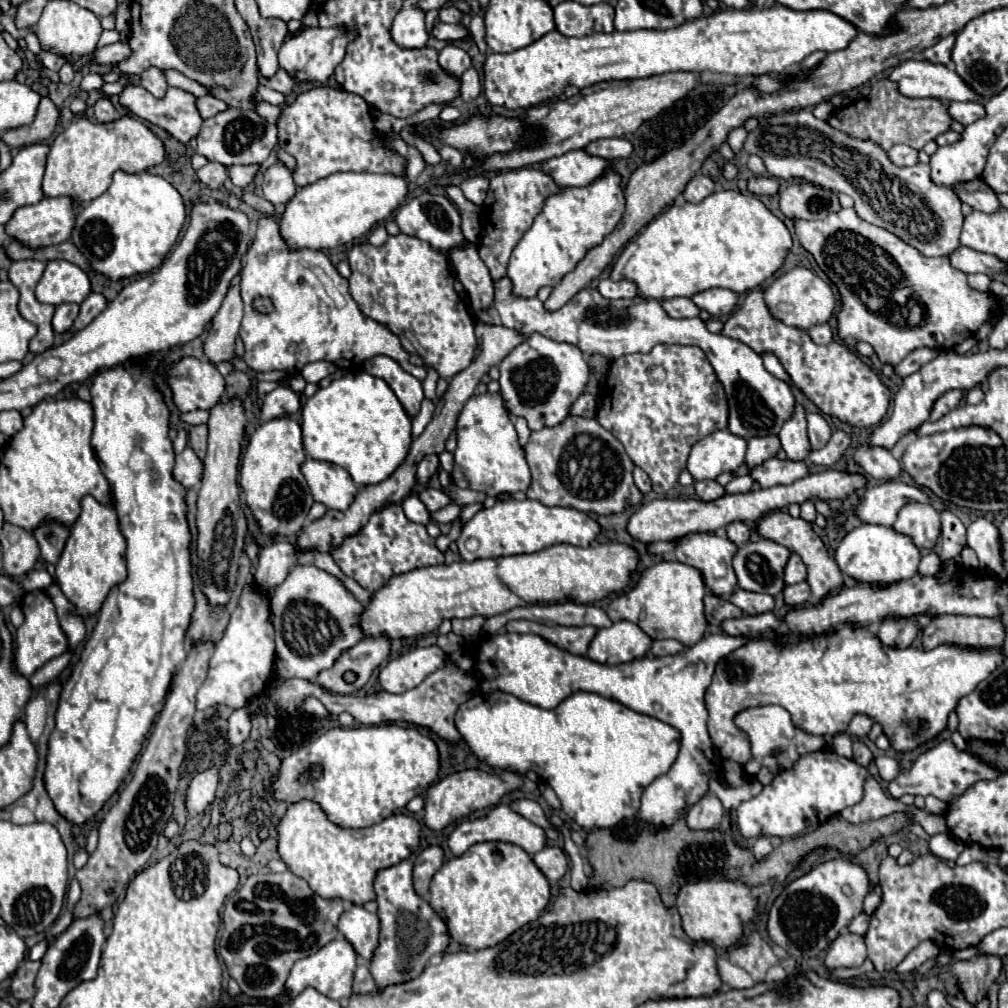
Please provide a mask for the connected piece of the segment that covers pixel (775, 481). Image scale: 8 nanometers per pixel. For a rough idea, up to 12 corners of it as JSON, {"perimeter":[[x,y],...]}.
{"perimeter":[[772,457],[750,475],[768,489],[810,475],[808,461]]}

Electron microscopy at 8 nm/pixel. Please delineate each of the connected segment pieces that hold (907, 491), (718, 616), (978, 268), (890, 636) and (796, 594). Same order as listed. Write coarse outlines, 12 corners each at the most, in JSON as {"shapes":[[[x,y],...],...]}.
{"shapes":[[[902,481],[868,487],[856,505],[864,523],[894,525],[908,501],[928,501]],[[714,593],[704,597],[706,619],[710,625],[720,625],[724,619],[744,615]],[[968,247],[948,255],[962,273],[998,273],[1006,263]],[[884,621],[878,639],[906,649],[918,629],[912,621]],[[806,581],[786,585],[784,601],[788,607],[800,607],[812,599]]]}

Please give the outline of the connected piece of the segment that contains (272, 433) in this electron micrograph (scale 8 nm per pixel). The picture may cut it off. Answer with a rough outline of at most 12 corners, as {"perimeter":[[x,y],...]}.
{"perimeter":[[266,421],[240,463],[264,535],[292,539],[314,505],[300,425]]}

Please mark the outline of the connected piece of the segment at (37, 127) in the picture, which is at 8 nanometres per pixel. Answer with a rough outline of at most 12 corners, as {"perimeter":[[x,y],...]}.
{"perimeter":[[40,101],[34,123],[2,133],[12,149],[52,137],[60,109]]}

